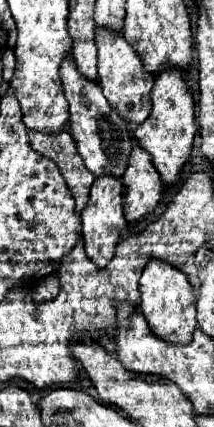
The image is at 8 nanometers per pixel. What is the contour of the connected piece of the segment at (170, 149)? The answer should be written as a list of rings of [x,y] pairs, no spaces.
[[[170,68],[160,72],[156,76],[156,84],[152,90],[152,102],[154,104],[152,104],[150,118],[134,130],[134,136],[140,144],[140,148],[144,148],[150,154],[152,164],[158,170],[162,182],[172,186],[180,180],[180,172],[190,158],[192,142],[196,136],[194,100],[192,100],[192,94],[188,90],[184,74],[180,70],[170,70]]]

